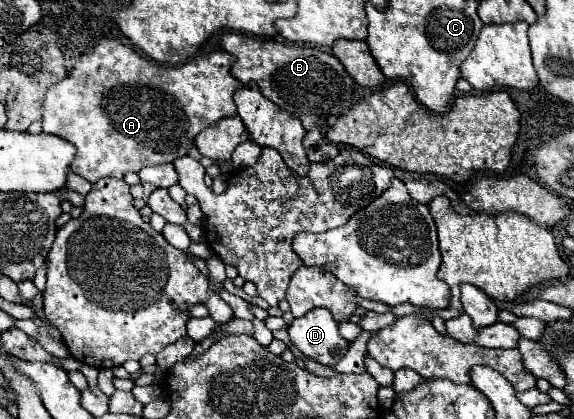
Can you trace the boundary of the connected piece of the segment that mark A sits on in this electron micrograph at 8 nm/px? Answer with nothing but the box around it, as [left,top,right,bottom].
[42,38,242,184]

